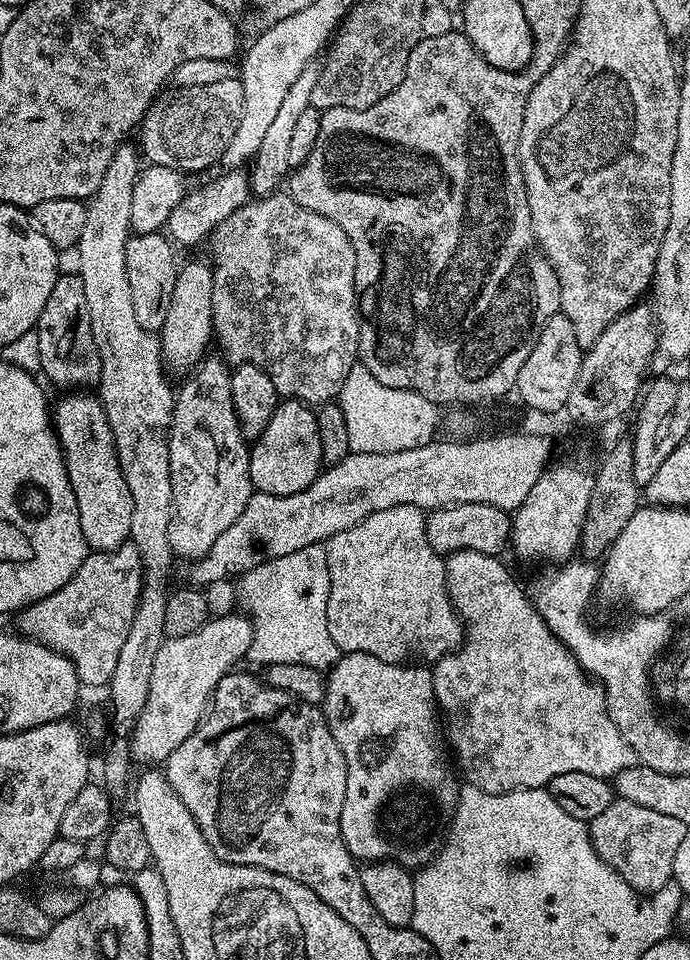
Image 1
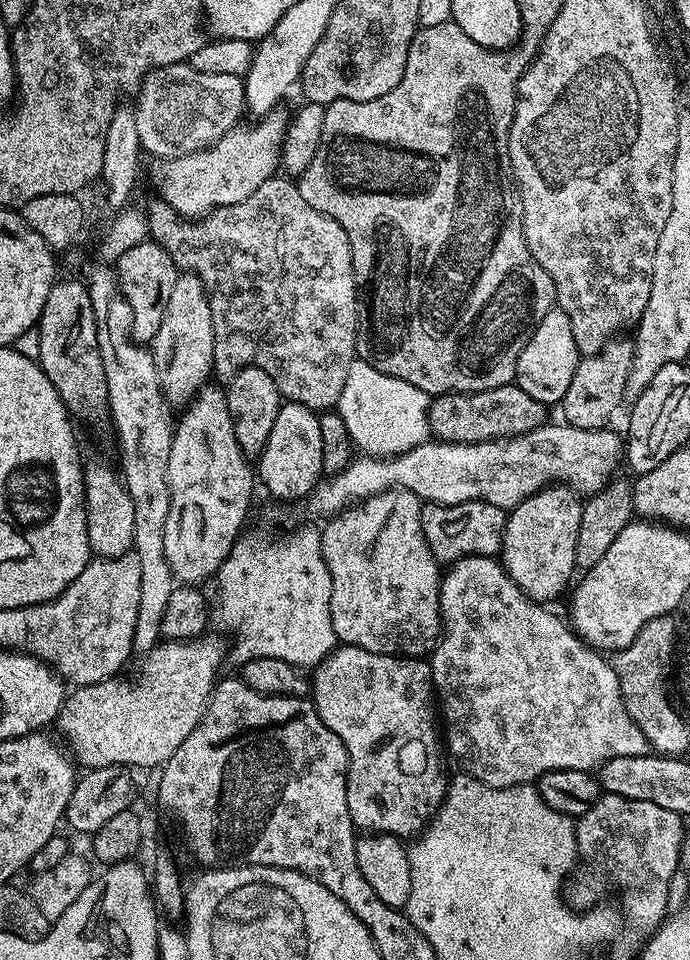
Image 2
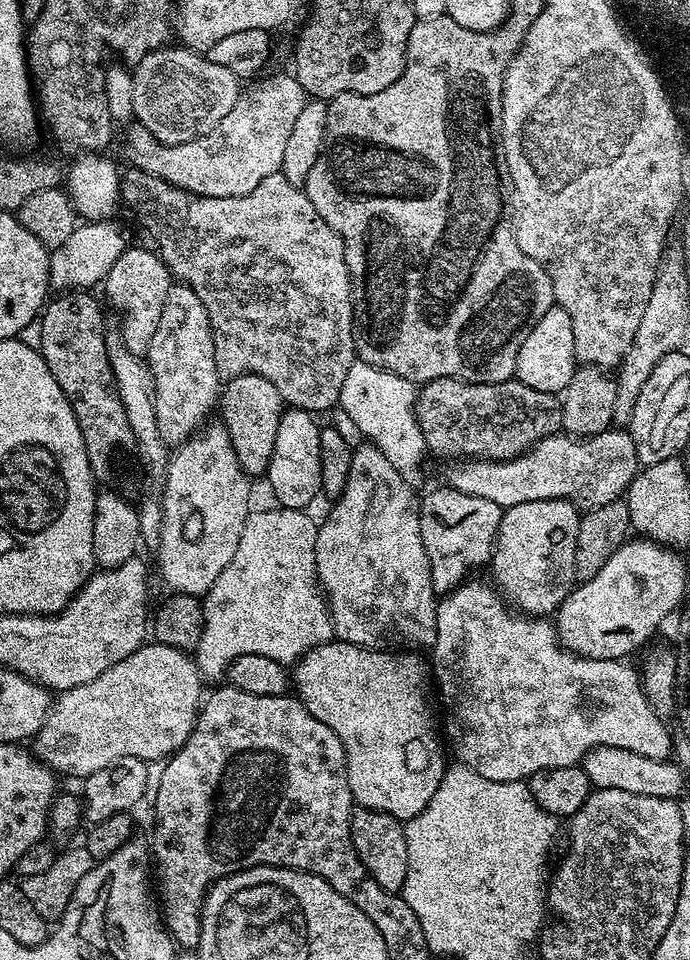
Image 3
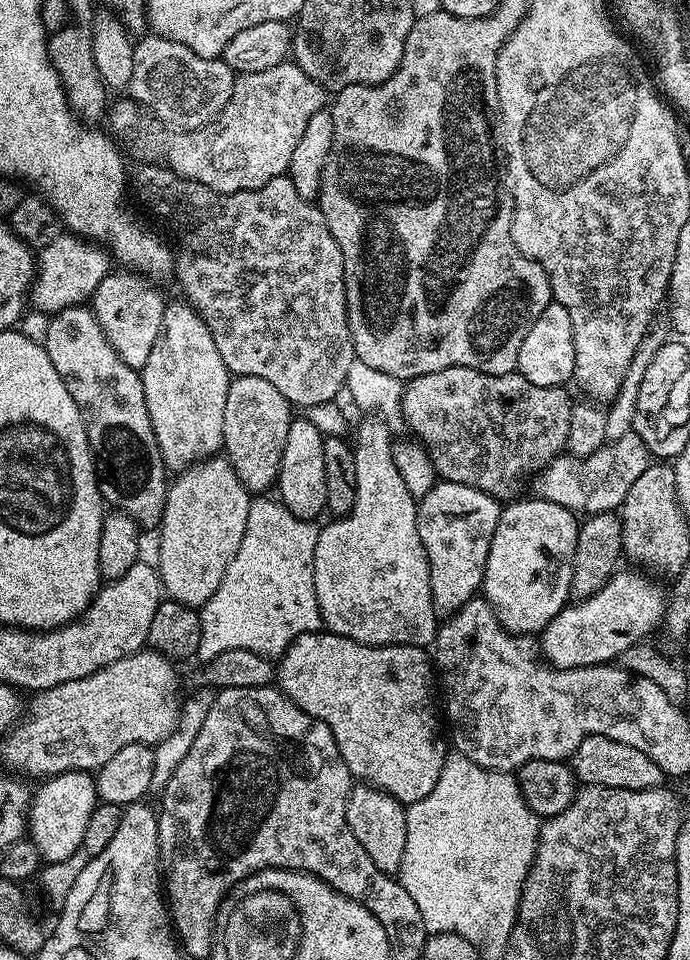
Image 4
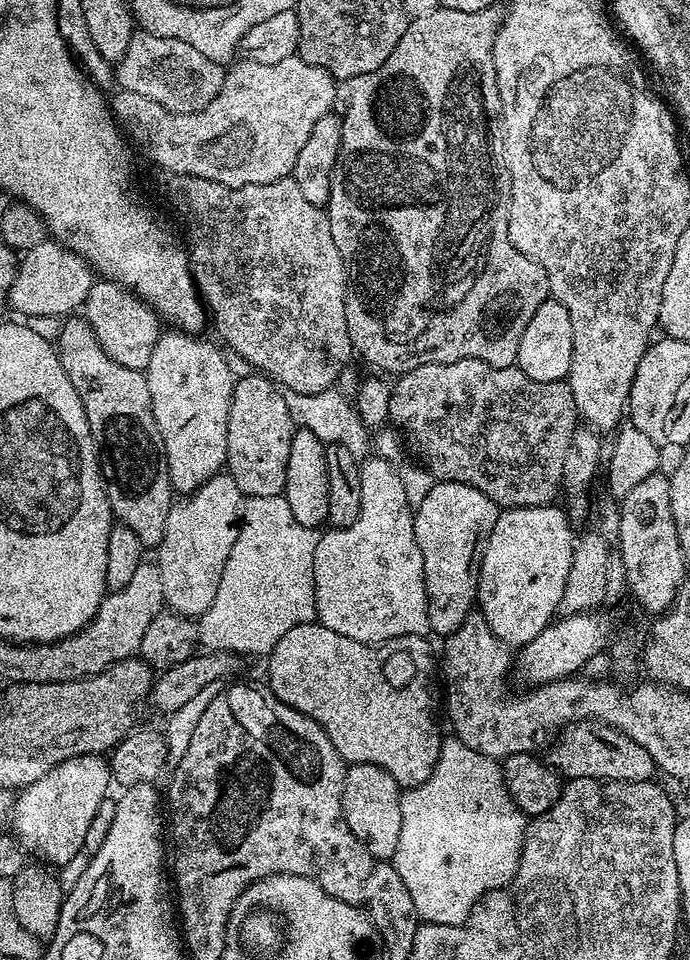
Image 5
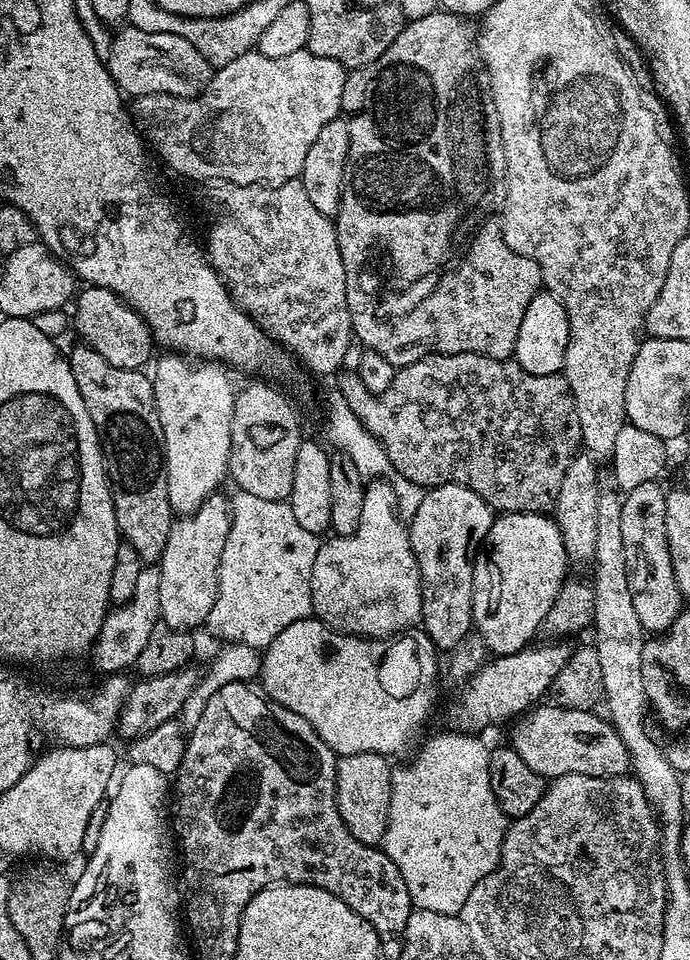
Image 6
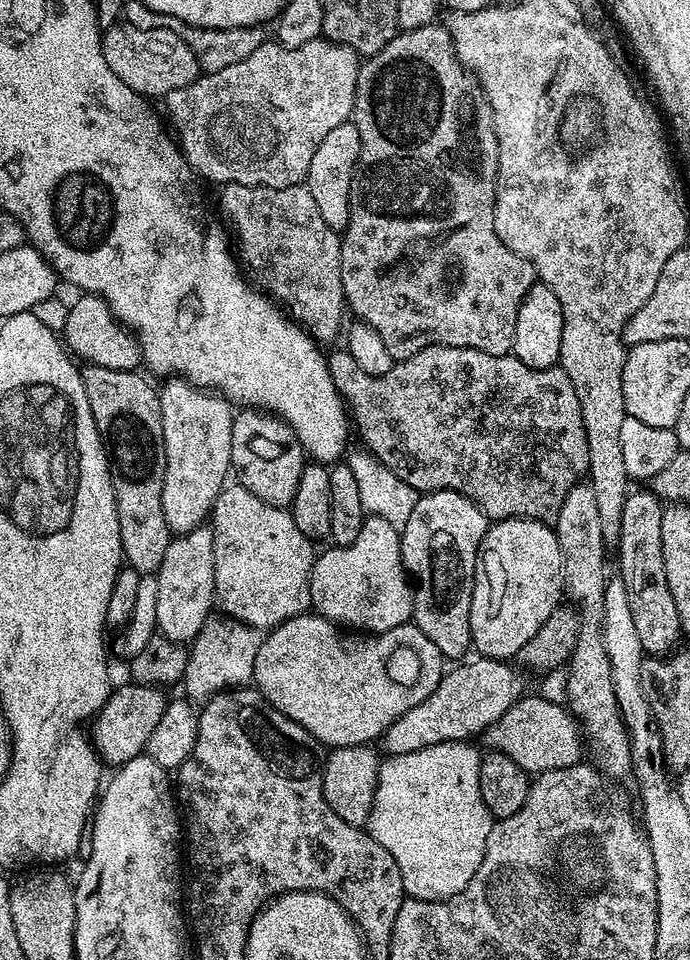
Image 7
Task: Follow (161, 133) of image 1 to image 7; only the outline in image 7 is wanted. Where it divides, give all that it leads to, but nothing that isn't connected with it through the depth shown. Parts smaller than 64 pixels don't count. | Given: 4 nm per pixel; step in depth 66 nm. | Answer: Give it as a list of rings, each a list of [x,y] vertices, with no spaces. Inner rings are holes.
[[[119,23],[103,29],[100,45],[110,70],[114,70],[114,74],[118,74],[118,78],[122,78],[130,90],[145,98],[162,98],[170,90],[192,84],[201,75],[194,50],[190,50],[190,46],[186,46],[178,34],[170,34],[170,30],[138,30],[138,26]]]

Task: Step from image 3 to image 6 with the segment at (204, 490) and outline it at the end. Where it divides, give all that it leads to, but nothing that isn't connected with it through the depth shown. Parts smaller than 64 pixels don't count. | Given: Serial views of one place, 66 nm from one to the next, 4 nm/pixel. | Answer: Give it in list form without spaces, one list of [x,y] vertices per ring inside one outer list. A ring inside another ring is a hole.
[[[217,494],[206,498],[198,510],[181,516],[173,523],[166,550],[158,562],[160,569],[160,619],[174,630],[192,632],[207,621],[218,594],[218,566],[226,534],[230,534],[232,506],[227,495]]]

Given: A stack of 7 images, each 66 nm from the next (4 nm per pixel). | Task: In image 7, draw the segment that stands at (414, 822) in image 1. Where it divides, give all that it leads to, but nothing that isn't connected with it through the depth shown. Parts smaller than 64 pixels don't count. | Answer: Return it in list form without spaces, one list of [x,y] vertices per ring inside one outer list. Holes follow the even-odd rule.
[[[305,614],[290,618],[278,627],[271,629],[261,639],[260,649],[257,650],[254,658],[254,674],[252,675],[255,687],[264,699],[269,700],[282,714],[286,714],[286,718],[298,722],[298,726],[305,728],[315,740],[320,741],[321,745],[327,746],[329,749],[358,746],[359,744],[371,745],[373,742],[379,741],[384,731],[395,720],[402,718],[402,714],[406,714],[406,710],[418,706],[418,702],[422,702],[436,689],[441,676],[446,671],[446,660],[445,657],[440,655],[438,646],[434,646],[434,642],[430,642],[430,638],[426,638],[426,634],[422,634],[422,630],[418,630],[415,623],[409,622],[402,626],[394,626],[390,630],[375,634],[349,635],[352,637],[348,640],[348,648],[340,641],[340,632],[341,629],[337,625],[319,614]]]

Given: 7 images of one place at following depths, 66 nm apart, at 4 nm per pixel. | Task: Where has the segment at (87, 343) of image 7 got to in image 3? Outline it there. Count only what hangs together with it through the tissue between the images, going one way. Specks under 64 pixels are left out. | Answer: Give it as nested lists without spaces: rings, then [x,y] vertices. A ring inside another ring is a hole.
[[[151,247],[148,248],[125,248],[118,262],[110,266],[110,274],[106,274],[102,281],[103,299],[108,299],[120,311],[118,331],[122,342],[130,354],[139,357],[147,353],[150,338],[154,338],[154,330],[158,330],[158,318],[162,318],[162,306],[166,306],[166,294],[170,294],[174,283],[174,277],[164,261]]]

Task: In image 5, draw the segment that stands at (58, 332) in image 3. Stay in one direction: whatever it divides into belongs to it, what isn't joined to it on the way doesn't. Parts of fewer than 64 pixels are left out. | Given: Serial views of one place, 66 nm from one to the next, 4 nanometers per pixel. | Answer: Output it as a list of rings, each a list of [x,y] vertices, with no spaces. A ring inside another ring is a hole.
[[[80,314],[69,315],[61,323],[60,336],[55,340],[54,347],[60,356],[62,370],[66,370],[66,378],[70,378],[74,390],[78,390],[78,398],[82,398],[82,410],[86,410],[86,422],[96,440],[100,474],[104,478],[104,489],[112,507],[112,515],[119,523],[134,530],[134,534],[138,534],[138,542],[144,545],[145,549],[155,549],[162,542],[162,534],[166,534],[166,518],[170,518],[174,493],[162,434],[158,430],[158,422],[154,422],[148,377],[144,372],[130,370],[114,362],[114,358],[110,358],[110,354],[102,350],[94,330]]]

